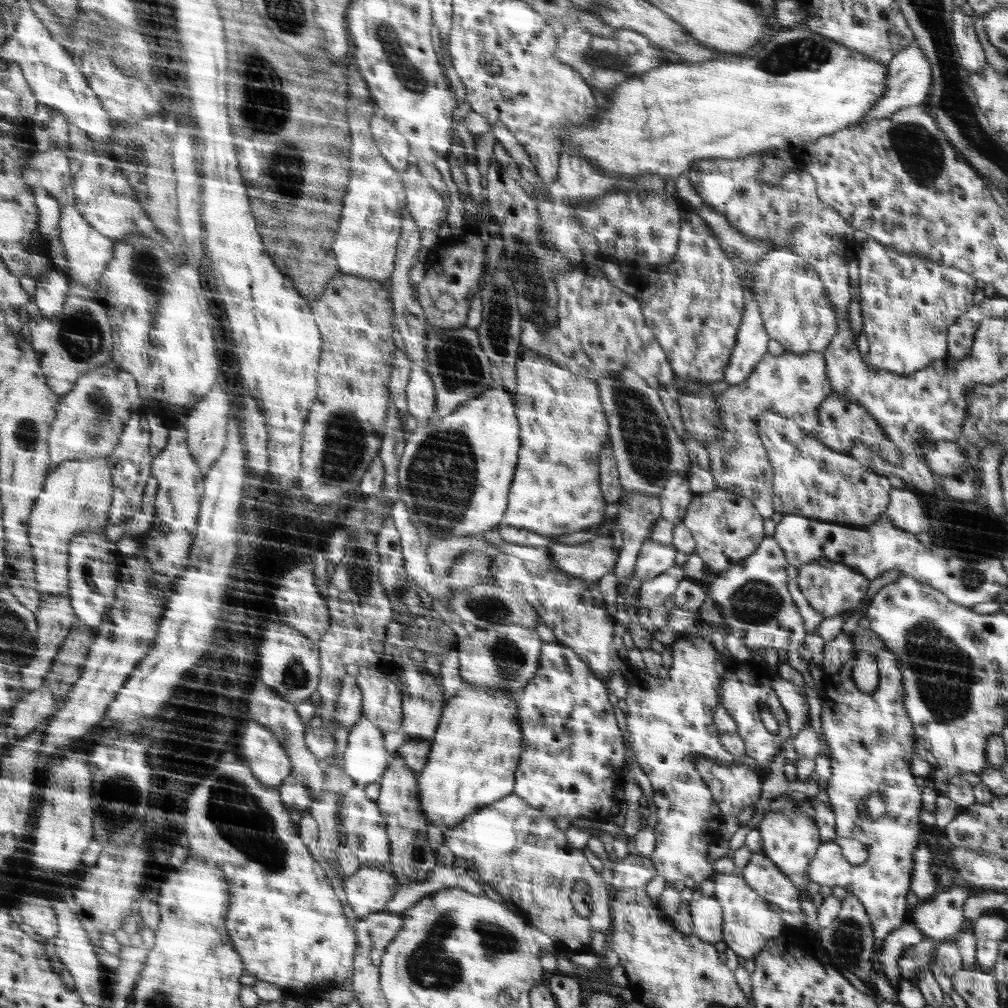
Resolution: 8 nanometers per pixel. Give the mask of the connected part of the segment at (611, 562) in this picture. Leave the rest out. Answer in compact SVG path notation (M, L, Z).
M610 533L579 545L554 544L547 550L552 550L558 572L593 585L614 570L620 552L611 545Z

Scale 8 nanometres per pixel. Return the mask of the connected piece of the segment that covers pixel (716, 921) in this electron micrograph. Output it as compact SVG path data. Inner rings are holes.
M702 897L700 900L690 901L690 916L692 932L700 936L704 942L722 944L723 912L719 902L712 897Z

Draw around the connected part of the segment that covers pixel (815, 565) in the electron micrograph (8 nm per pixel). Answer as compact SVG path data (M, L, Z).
M826 559L814 561L798 568L798 586L810 606L823 614L825 618L832 618L837 614L856 609L866 596L870 580L855 568L840 562L830 562Z

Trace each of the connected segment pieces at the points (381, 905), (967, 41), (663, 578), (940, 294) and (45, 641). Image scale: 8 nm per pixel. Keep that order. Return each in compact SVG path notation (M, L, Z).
M361 866L343 883L346 902L352 907L357 919L384 911L386 903L398 888L394 875L376 866Z
M960 7L954 10L954 38L959 58L967 72L981 72L986 63L984 50L974 31L972 17L963 13Z
M675 564L671 569L659 574L658 577L642 581L637 596L640 607L660 606L672 596L679 586L679 582L686 578L682 567Z
M872 238L861 244L857 258L864 332L870 344L867 357L869 365L878 370L907 376L927 369L933 361L946 356L948 326L954 325L972 306L972 294L976 290L977 281L974 276L955 267L942 267L918 255L904 254Z
M51 596L44 599L44 608L38 612L40 644L38 654L30 666L24 668L24 696L32 690L42 688L46 674L52 670L54 662L64 642L68 640L72 626L76 622L76 612L71 596Z

